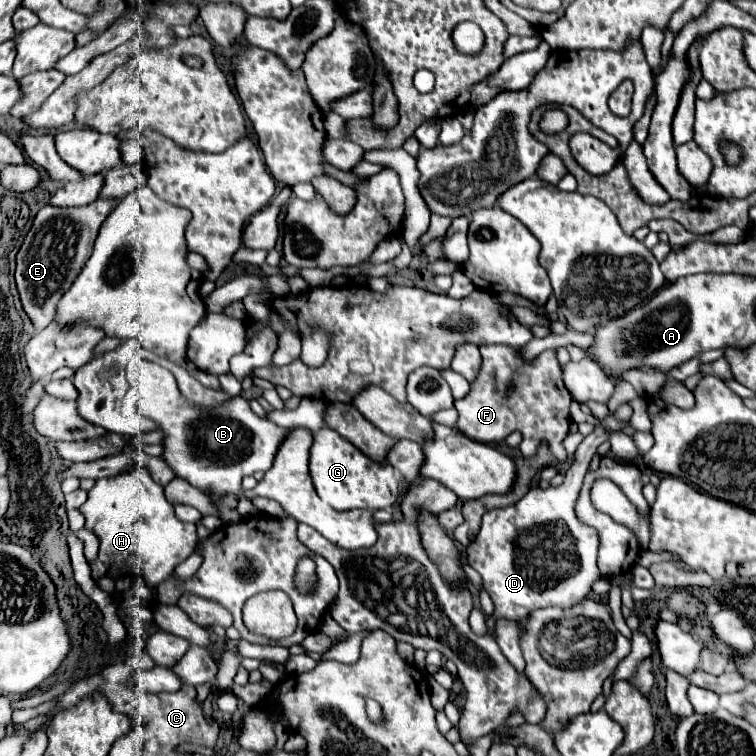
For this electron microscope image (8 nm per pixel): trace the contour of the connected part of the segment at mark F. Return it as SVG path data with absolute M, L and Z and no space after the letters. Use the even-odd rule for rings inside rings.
M482 346L480 348L482 354L482 370L476 378L476 382L472 382L472 390L466 398L458 400L454 406L458 410L458 430L464 432L466 436L474 438L474 440L482 440L482 442L500 442L506 436L510 436L514 430L522 432L524 440L520 444L520 452L522 456L534 456L540 440L548 440L550 448L556 452L556 458L560 462L566 460L566 450L562 448L562 440L568 434L568 426L570 426L570 404L572 404L572 396L564 386L562 380L562 366L558 364L556 358L556 350L544 350L542 354L538 354L532 360L526 360L520 354L520 348L506 348L506 346Z

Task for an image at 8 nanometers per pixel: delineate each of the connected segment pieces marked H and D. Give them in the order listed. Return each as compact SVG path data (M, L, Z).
M130 468L130 472L122 472L122 476L96 480L80 512L86 518L86 528L100 540L98 558L90 564L92 578L110 594L114 590L122 592L138 580L156 586L166 580L198 544L196 524L176 518L174 508L164 498L164 488L154 484L146 468Z
M612 414L582 440L574 452L572 466L564 474L562 486L546 490L530 488L516 504L488 510L482 516L482 528L468 546L466 558L482 576L482 586L494 602L494 612L486 616L490 636L496 634L494 626L500 618L520 620L538 608L568 608L584 600L590 594L590 586L600 578L596 568L598 532L578 520L576 500L596 448L608 440L608 430L620 430L620 424Z

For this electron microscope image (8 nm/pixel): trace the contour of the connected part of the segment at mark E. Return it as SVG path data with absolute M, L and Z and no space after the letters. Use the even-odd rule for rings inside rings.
M96 200L94 204L80 208L54 208L44 206L26 234L22 248L16 256L16 288L22 300L22 308L34 324L36 332L46 328L54 320L56 304L64 294L64 288L70 288L74 278L84 268L86 260L92 254L92 246L98 234L100 224L112 212L116 200Z

